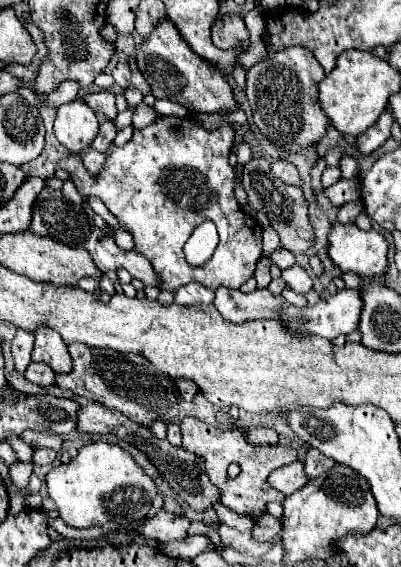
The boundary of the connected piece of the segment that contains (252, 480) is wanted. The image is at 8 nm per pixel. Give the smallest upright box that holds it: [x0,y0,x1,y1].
[180,419,298,519]

